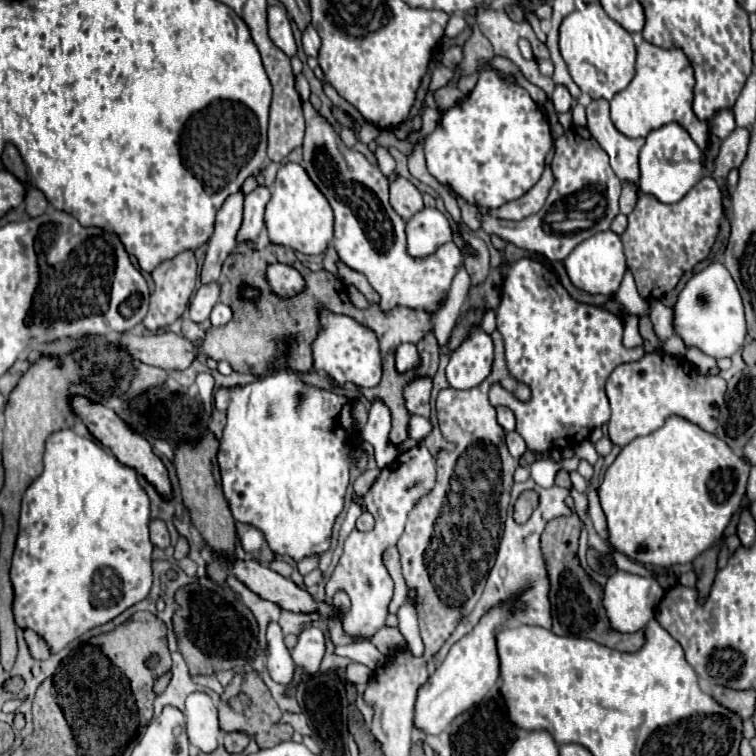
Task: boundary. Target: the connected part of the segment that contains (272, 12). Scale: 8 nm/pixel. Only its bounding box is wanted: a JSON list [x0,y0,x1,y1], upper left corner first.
[267,6,297,56]

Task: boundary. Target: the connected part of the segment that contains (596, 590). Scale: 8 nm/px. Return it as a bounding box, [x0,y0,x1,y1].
[541,516,645,652]

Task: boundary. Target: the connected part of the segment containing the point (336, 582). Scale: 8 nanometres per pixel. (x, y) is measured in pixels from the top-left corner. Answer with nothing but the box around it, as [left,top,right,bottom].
[325,470,411,640]

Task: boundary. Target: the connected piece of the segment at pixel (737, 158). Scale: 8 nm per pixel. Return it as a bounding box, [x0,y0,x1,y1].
[710,128,749,181]

